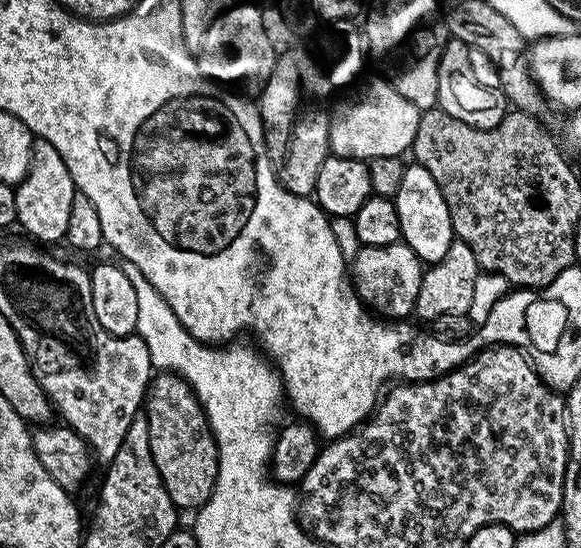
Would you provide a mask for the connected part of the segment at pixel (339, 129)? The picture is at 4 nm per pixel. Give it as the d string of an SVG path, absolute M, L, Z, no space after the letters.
M374 77L371 81L365 81L363 80L357 88L350 91L355 91L355 93L348 94L338 106L333 106L330 114L330 152L335 157L357 157L359 159L384 155L402 157L405 149L407 152L416 139L420 110L412 103L408 103L408 99L404 99L404 95L400 95L400 91L396 91L396 87L389 80L381 81L380 78Z

